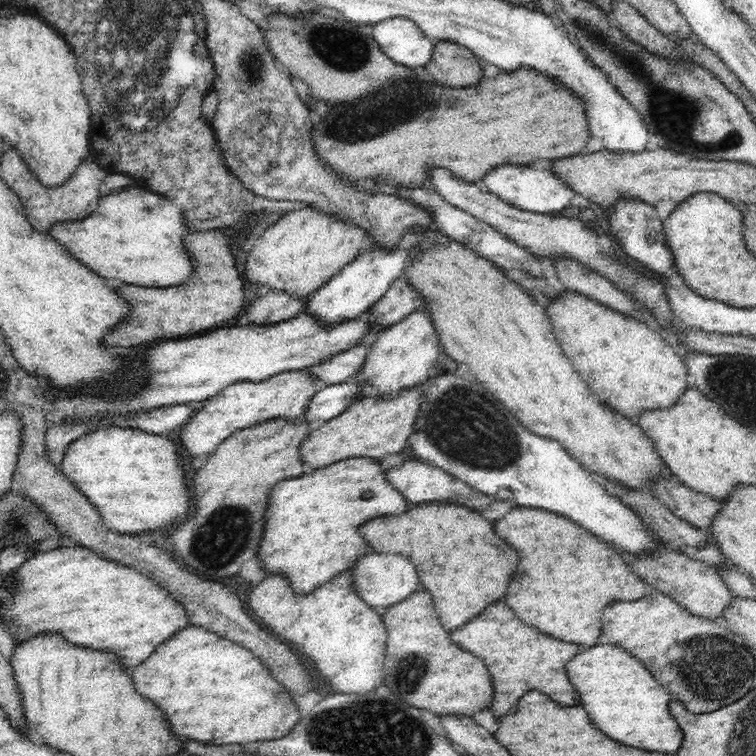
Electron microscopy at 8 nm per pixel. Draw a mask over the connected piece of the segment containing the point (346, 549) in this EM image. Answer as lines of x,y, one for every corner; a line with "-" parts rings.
345,458
328,466
304,473
296,478
278,482
270,491
265,534
256,557
262,559
265,575
282,574
300,595
310,594
315,588
329,582
334,576
354,566
366,554
368,544
358,534
358,528
376,516
398,516
408,510
406,498
396,494
388,484
386,470
373,458

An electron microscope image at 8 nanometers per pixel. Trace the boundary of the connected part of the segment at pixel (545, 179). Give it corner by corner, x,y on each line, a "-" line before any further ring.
498,166
489,174
484,175
482,182
486,184
488,192
495,194
500,200
519,208
538,214
550,212
563,212
570,205
570,199
575,192
570,190
561,178
554,175
550,170
534,170
529,166

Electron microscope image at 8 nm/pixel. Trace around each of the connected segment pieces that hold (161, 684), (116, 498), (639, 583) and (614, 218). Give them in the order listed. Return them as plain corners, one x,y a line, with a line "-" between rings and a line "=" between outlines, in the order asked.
200,626
176,632
130,673
137,692
166,714
174,734
198,742
216,740
220,745
239,746
282,738
300,720
293,695
268,672
260,658
=
110,426
98,428
74,440
64,454
62,473
98,510
113,532
139,535
182,522
192,508
192,488
184,474
176,444
166,436
140,429
=
515,507
504,514
496,524
496,534
510,542
510,546
518,552
520,564
510,582
506,604
522,618
528,626
538,632
550,634
564,642
576,642
584,646
594,646
600,628
602,610
616,600
633,601
646,595
646,583
642,581
626,564
619,551
607,543
600,541
588,530
582,530
568,518
544,511
526,507
=
618,198
614,208
609,211
610,233
614,240
624,251
634,258
635,261
642,262
650,270
657,272
657,276
667,280
670,276
678,276
674,257
665,243
663,233
663,221
658,217
654,206
643,202
643,200
633,200
633,198

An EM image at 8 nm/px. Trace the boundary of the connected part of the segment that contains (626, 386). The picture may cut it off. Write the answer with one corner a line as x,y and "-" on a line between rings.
564,290
545,304
553,333
581,379
604,405
637,420
642,412
668,408
686,390
689,374
683,355
662,332
624,316
580,292

